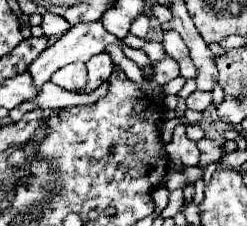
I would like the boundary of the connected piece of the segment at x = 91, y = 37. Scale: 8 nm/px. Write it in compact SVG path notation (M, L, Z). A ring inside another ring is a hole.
M93 21L93 23L79 23L79 25L71 27L63 37L59 37L53 45L49 45L49 47L39 55L39 57L37 57L37 59L27 67L27 71L31 73L35 87L41 87L45 81L49 81L49 79L51 79L51 75L53 75L57 69L61 69L61 67L65 67L65 65L69 65L69 63L77 63L77 61L87 63L93 55L103 53L105 45L110 43L119 45L125 56L133 60L141 70L151 64L150 59L143 50L128 47L120 39L113 37L111 33L107 33L107 31L103 29L101 21Z

